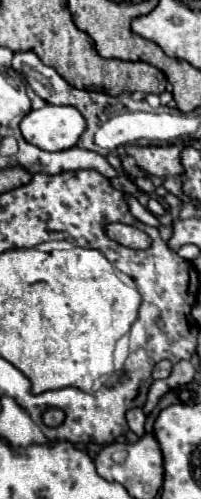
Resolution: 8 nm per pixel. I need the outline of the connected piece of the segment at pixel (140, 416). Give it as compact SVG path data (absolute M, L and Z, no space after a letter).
M131 408L127 412L127 424L129 424L129 428L137 436L143 436L143 424L145 424L145 412L143 412L143 408Z

